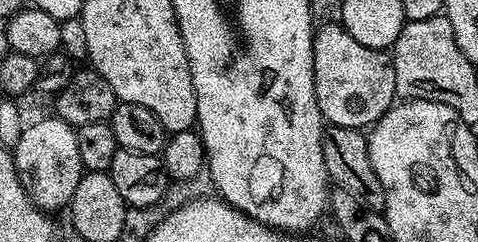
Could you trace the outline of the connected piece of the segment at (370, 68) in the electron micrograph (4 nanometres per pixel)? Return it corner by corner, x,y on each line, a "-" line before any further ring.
333,22
333,24
325,24
316,29
313,38
313,77
315,78
315,98
319,102
319,110
321,111
321,118
329,126
347,126
348,128
359,128
362,130
368,129
370,126
376,124
379,118
383,118
385,111
393,107
395,101
398,99
397,91
395,90
395,66
393,65
392,55
388,51
380,48
372,48
371,46
363,46
359,42
355,42
355,38
351,38
351,34
347,34
340,23

